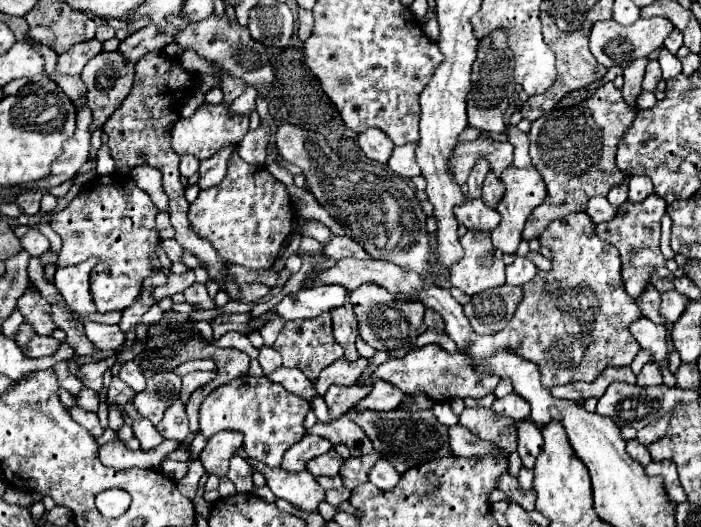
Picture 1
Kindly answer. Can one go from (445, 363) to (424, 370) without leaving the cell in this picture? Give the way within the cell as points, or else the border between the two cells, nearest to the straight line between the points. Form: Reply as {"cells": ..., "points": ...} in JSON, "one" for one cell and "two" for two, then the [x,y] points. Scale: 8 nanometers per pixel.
{"cells":"one","points":[[434,367]]}

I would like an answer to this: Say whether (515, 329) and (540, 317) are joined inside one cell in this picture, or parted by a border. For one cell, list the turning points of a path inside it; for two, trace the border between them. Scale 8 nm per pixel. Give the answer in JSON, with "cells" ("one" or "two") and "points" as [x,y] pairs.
{"cells":"one","points":[[528,327]]}

